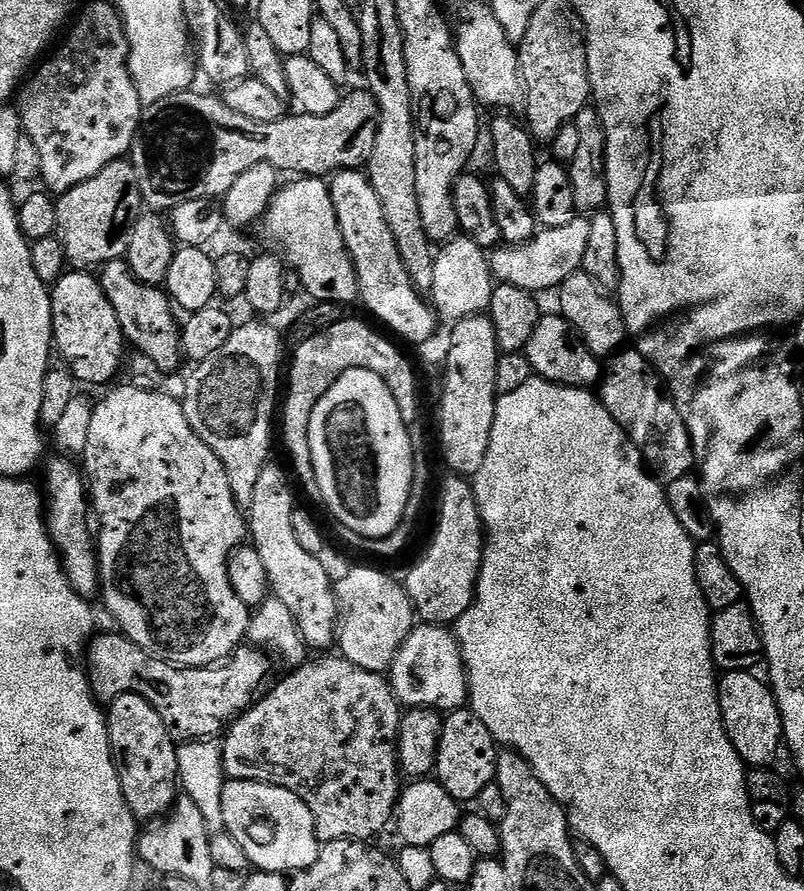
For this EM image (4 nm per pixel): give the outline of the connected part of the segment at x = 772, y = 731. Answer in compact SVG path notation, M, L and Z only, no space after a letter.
M752 670L724 672L718 680L720 709L730 742L734 742L734 750L738 750L745 765L752 768L767 768L775 765L780 748L782 752L782 745L785 743L784 723L771 687L763 679L760 681L756 674Z

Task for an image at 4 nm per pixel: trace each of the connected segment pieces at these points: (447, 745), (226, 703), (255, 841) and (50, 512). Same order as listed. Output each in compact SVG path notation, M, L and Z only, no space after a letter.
M470 708L457 709L444 719L436 758L436 778L455 800L475 801L486 786L495 783L499 753L499 745L485 722L474 715Z
M123 634L116 636L93 635L86 649L86 667L88 680L92 684L92 693L101 702L111 702L122 694L136 692L142 698L146 698L158 710L160 717L166 722L166 726L177 737L185 736L185 741L212 740L216 735L223 733L231 725L232 721L242 713L248 711L256 703L261 695L260 687L268 676L267 651L256 646L241 646L228 657L227 661L219 666L206 668L185 668L168 663L141 650L133 640Z
M228 780L222 790L223 831L232 835L232 840L244 851L244 856L253 864L253 869L261 872L295 874L314 866L320 857L322 841L316 836L316 819L298 794L273 784L263 784L253 780Z
M59 458L48 464L48 477L42 483L46 493L46 519L48 532L52 535L52 544L60 553L66 578L77 594L92 598L100 592L100 558L94 547L94 536L88 533L90 520L90 500L86 495L86 480L81 469L76 468L71 459Z

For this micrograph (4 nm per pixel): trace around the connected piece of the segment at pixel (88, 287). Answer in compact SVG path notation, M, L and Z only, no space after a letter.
M68 270L50 288L54 348L81 385L106 383L119 368L120 359L124 356L124 348L126 349L124 331L120 328L118 314L114 306L110 306L99 279L92 275L93 273L88 270Z

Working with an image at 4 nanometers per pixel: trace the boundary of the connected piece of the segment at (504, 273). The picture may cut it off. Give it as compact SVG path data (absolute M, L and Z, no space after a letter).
M573 215L560 226L544 228L544 240L531 238L522 244L500 246L491 253L492 275L501 284L518 286L533 294L559 289L570 278L570 274L581 271L586 258L586 242L590 240L589 217Z

